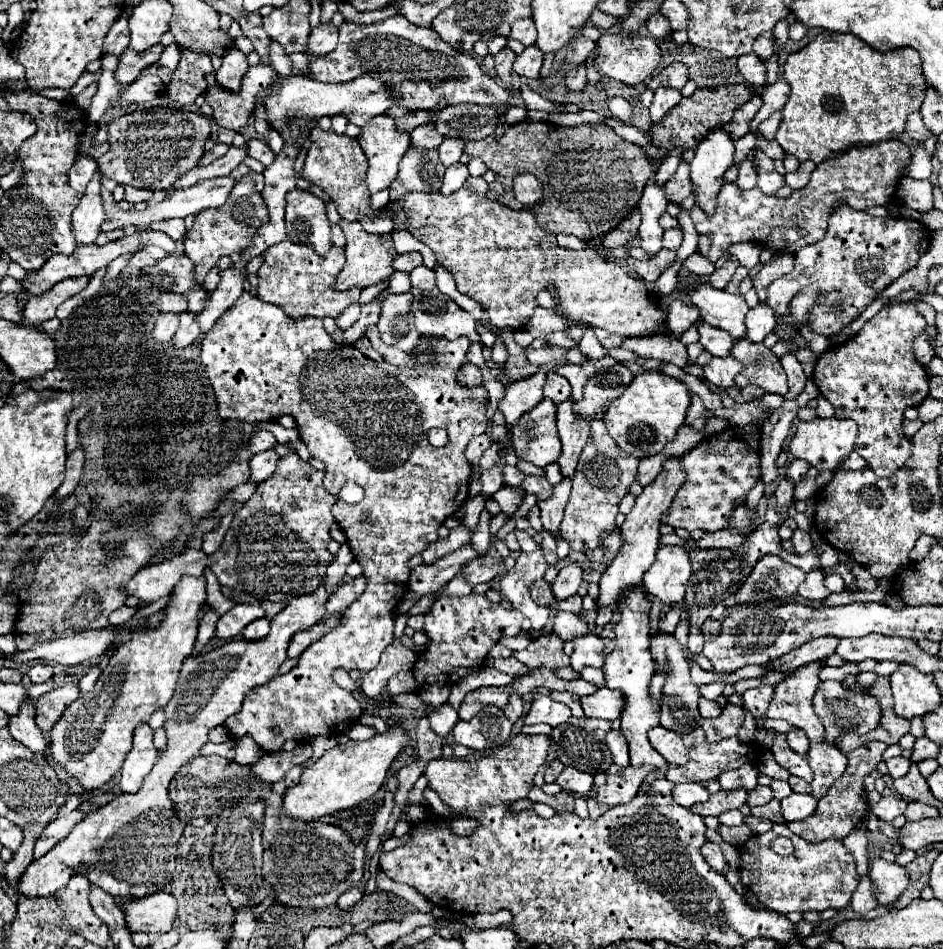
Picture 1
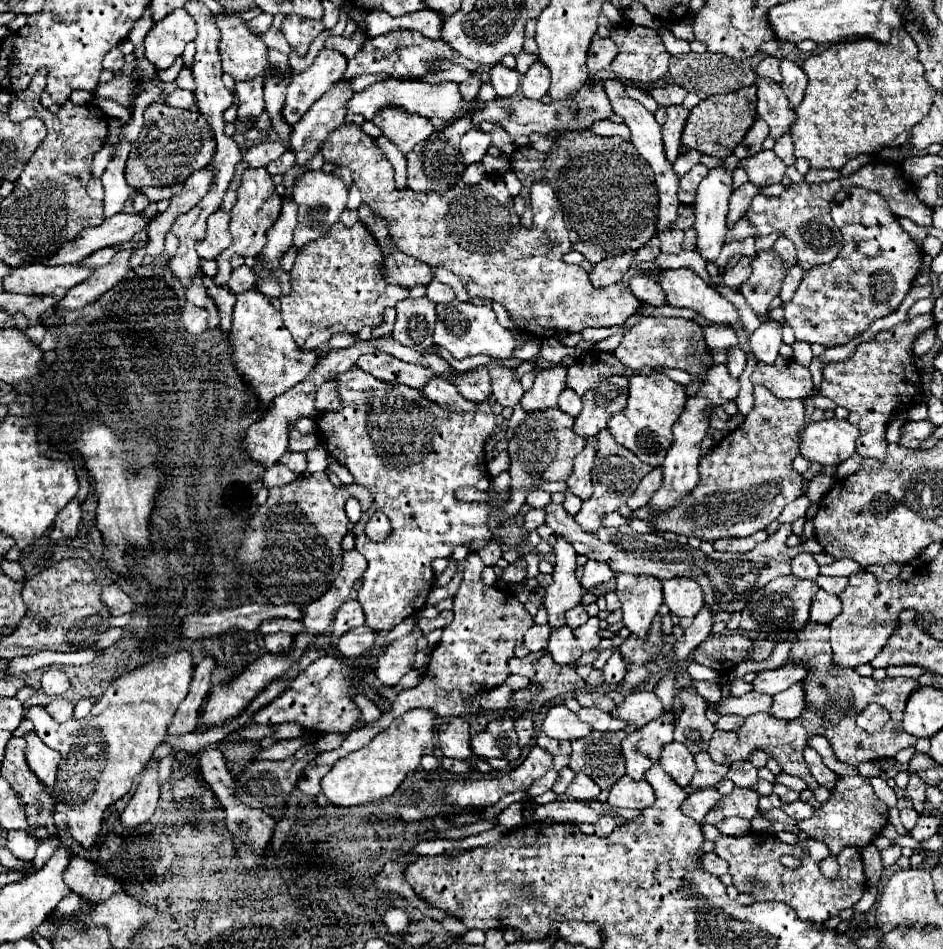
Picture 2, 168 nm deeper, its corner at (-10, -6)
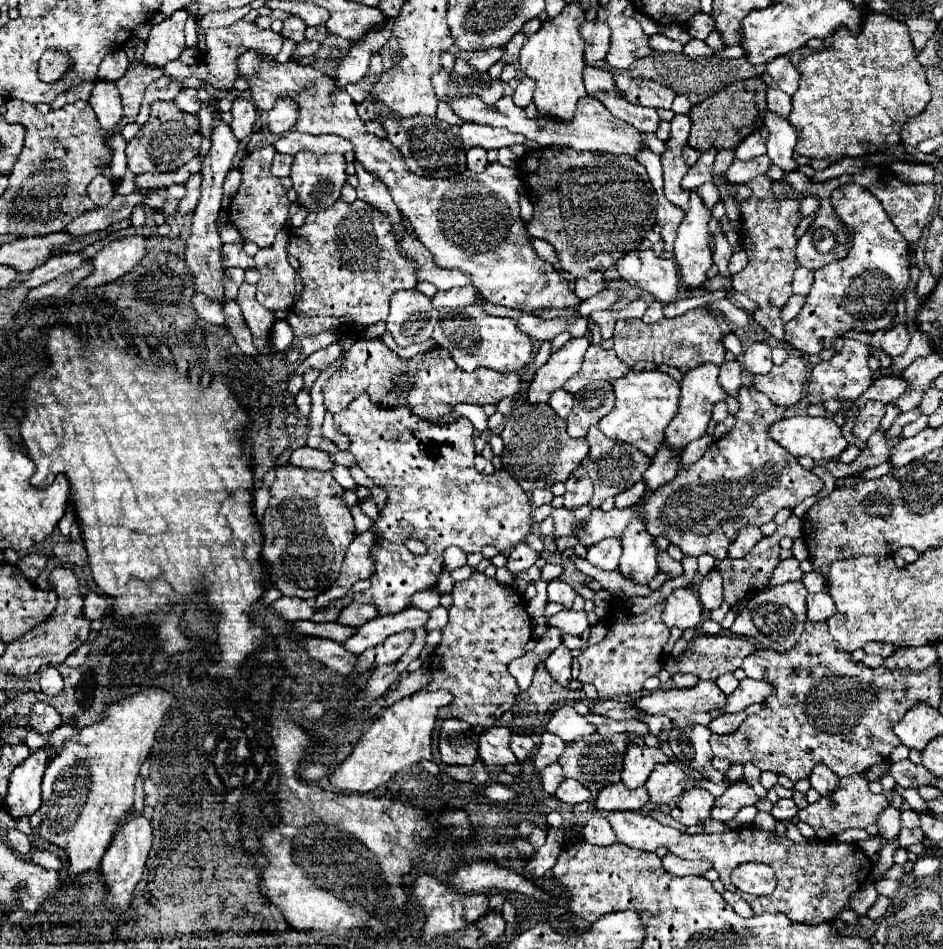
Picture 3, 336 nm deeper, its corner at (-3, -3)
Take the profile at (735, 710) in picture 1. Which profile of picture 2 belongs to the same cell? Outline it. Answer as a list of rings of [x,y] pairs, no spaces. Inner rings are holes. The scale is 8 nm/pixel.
[[[812,621],[806,623],[806,627],[798,635],[798,641],[794,643],[790,651],[790,661],[800,659],[800,661],[810,663],[810,673],[804,679],[806,709],[802,711],[802,715],[794,721],[782,721],[782,719],[764,715],[764,713],[756,713],[756,715],[748,715],[744,719],[744,725],[738,731],[714,731],[710,745],[708,745],[708,753],[712,761],[722,763],[722,765],[728,765],[734,761],[746,761],[750,751],[756,747],[756,749],[770,753],[780,763],[784,773],[804,779],[808,787],[814,791],[818,783],[808,771],[806,761],[802,757],[802,749],[806,747],[806,739],[810,735],[826,737],[837,759],[849,765],[894,757],[900,749],[914,747],[918,739],[914,735],[904,733],[902,711],[904,711],[908,695],[918,687],[918,681],[906,679],[906,677],[896,677],[896,679],[886,677],[886,681],[874,681],[872,677],[862,677],[854,673],[854,669],[836,667],[830,655],[832,651],[828,643],[828,625],[820,625]],[[870,703],[880,703],[892,715],[892,719],[884,725],[884,729],[874,735],[868,735],[866,731],[854,725],[856,713],[860,713]]]

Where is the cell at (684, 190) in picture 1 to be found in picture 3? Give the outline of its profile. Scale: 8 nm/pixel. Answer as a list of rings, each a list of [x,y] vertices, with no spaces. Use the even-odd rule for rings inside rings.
[[[715,148],[703,152],[701,158],[689,168],[689,172],[685,174],[685,178],[681,182],[685,190],[695,190],[695,188],[699,188],[701,184],[705,184],[705,182],[709,182],[713,178],[713,160],[715,160],[715,154],[717,154]]]

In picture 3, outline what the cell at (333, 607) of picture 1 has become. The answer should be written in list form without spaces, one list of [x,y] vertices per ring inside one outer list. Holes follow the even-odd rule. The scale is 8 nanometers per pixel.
[[[351,602],[349,606],[343,608],[341,616],[339,616],[339,622],[341,624],[347,624],[347,626],[355,626],[359,628],[361,624],[377,618],[377,606],[375,604],[359,604],[359,602]]]

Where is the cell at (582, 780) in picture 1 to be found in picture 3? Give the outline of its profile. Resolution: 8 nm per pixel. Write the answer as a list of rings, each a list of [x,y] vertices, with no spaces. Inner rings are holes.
[[[563,780],[555,796],[565,804],[579,804],[579,802],[587,802],[591,798],[591,792],[577,780]]]

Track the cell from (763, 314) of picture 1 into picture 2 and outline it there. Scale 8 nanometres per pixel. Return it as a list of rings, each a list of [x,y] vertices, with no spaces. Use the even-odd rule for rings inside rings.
[[[764,321],[750,337],[750,349],[758,361],[774,363],[778,349],[782,345],[782,323],[780,321]]]

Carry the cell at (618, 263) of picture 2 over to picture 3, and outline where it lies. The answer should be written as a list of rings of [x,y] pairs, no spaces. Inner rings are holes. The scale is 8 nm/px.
[[[589,272],[587,276],[575,280],[575,294],[581,300],[587,300],[587,298],[599,294],[601,290],[605,290],[605,286],[607,284],[603,280],[603,272]]]

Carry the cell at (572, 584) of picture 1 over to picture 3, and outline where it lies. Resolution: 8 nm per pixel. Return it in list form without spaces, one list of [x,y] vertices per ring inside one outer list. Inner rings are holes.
[[[601,540],[587,550],[587,560],[601,570],[617,570],[621,552],[623,548],[619,540]]]

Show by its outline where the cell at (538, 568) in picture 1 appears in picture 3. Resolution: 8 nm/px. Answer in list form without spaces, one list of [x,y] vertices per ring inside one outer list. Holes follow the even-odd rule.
[[[563,644],[545,660],[547,672],[563,686],[569,686],[571,682],[571,650],[565,648]]]

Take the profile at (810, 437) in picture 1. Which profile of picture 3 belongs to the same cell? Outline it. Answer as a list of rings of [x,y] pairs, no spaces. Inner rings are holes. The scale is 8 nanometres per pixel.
[[[825,416],[783,418],[769,428],[769,436],[795,458],[811,456],[815,462],[837,460],[847,448],[847,440],[841,436],[841,428],[833,422],[833,418]]]

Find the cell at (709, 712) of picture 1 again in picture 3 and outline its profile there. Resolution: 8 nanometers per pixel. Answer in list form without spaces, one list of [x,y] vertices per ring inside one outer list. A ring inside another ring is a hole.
[[[739,712],[739,714],[723,714],[723,716],[715,718],[715,720],[711,720],[709,728],[715,734],[731,734],[731,732],[735,732],[741,726],[743,720],[745,720],[745,712]]]

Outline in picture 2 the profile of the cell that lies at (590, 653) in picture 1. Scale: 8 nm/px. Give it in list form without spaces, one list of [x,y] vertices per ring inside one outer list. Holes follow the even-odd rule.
[[[590,617],[582,627],[578,627],[578,629],[574,629],[574,637],[578,639],[578,643],[580,643],[580,649],[586,653],[586,651],[590,651],[590,649],[594,649],[596,645],[600,645],[600,641],[602,641],[602,637],[598,635],[598,619],[596,617]]]

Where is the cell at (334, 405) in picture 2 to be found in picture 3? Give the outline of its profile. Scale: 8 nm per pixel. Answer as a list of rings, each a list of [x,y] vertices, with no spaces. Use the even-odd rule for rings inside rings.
[[[359,338],[343,356],[339,368],[327,380],[323,388],[325,408],[333,414],[347,408],[359,394],[369,394],[375,404],[383,408],[409,406],[415,416],[423,420],[439,420],[441,416],[449,416],[453,406],[457,404],[497,404],[505,396],[519,394],[521,378],[515,374],[501,374],[489,368],[477,368],[475,372],[463,372],[453,364],[453,358],[445,348],[433,348],[425,354],[417,354],[413,360],[401,360],[395,352],[391,352],[381,338],[369,340]]]

